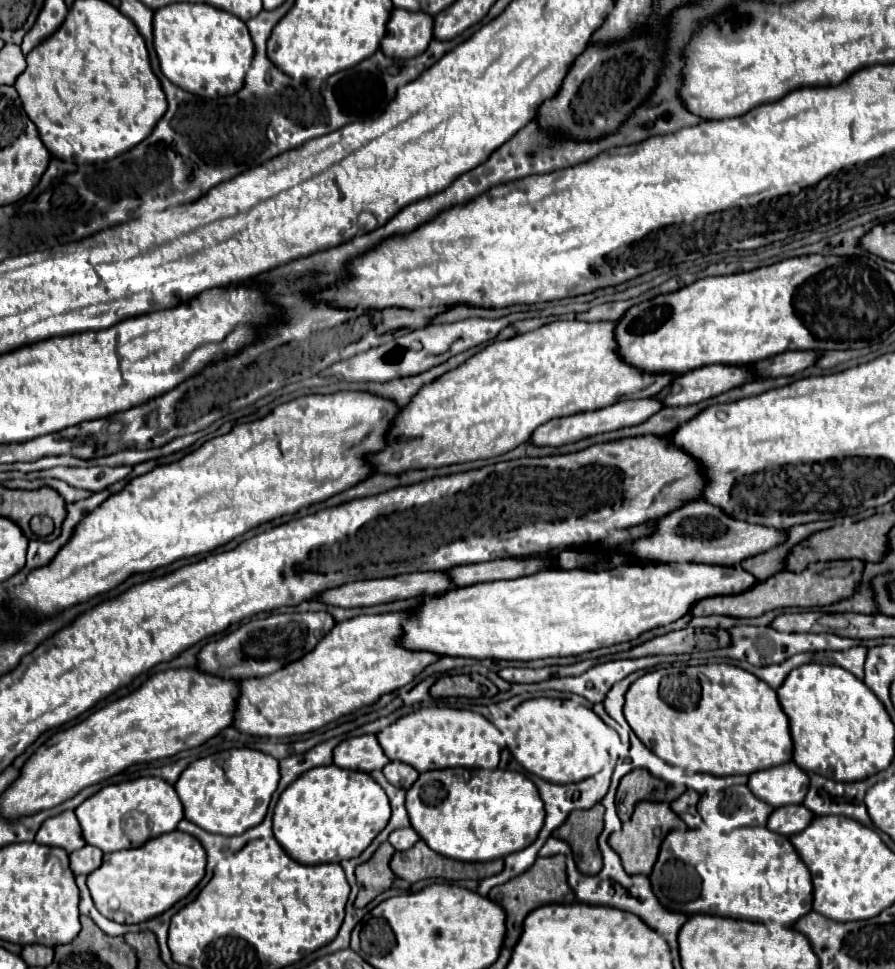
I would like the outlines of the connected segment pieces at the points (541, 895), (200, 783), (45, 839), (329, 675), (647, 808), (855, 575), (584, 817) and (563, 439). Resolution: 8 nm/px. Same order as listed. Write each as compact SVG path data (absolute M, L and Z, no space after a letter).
M564 856L538 858L530 870L526 870L524 874L512 878L506 884L494 888L494 892L500 892L500 896L498 896L500 900L498 902L508 912L508 920L506 920L506 940L504 940L504 946L506 948L514 948L516 946L516 942L518 942L518 938L522 934L524 918L528 916L528 912L532 912L538 906L558 902L556 896L560 894L560 880L562 880L562 902L564 904L572 904L576 898L574 898L572 888L568 886L568 880L566 880L566 858Z
M234 748L192 762L180 774L174 788L184 806L184 816L192 824L212 834L236 836L264 820L278 780L280 772L276 758L250 748Z
M66 810L62 814L58 814L58 816L48 818L40 826L40 830L36 834L36 842L38 844L46 844L46 846L62 848L68 854L86 844L84 838L82 838L80 824L78 824L78 820L76 820L72 810Z
M406 612L378 614L378 616L356 616L346 622L338 622L316 646L316 650L308 652L304 658L290 662L278 672L262 678L248 678L240 682L240 698L236 700L236 722L232 728L250 736L272 736L284 738L294 734L306 734L318 730L340 716L346 716L354 710L374 704L380 696L402 688L412 682L412 678L422 672L428 664L436 662L438 656L430 652L408 652L398 646L396 636L400 636L402 624L410 616Z
M644 800L644 802L638 802L636 804L636 810L634 810L630 822L626 822L620 832L614 832L608 842L620 854L622 864L624 864L624 870L628 874L646 874L648 876L652 872L652 866L656 864L656 858L658 858L662 840L666 838L666 834L670 830L674 830L678 826L680 826L680 820L670 810L670 804Z
M834 560L834 562L814 562L802 572L782 570L770 576L752 590L736 596L720 596L720 598L702 598L692 606L690 616L732 616L732 618L754 618L762 616L768 610L776 608L810 608L810 606L826 606L836 600L846 600L856 590L856 580L860 578L864 562L860 560Z
M598 802L590 810L574 810L552 834L572 846L576 866L582 874L598 874L602 870L602 854L598 848L598 836L602 830L604 806Z
M642 398L642 400L624 400L624 402L616 402L608 408L600 408L600 410L592 410L592 412L580 412L580 414L572 414L572 416L564 416L564 418L554 418L546 424L542 424L530 438L532 444L538 446L562 446L562 444L570 444L570 442L578 442L582 438L594 436L594 434L602 434L602 432L612 432L618 428L626 428L626 426L636 426L646 422L650 416L654 416L660 408L664 408L664 404L656 398Z

